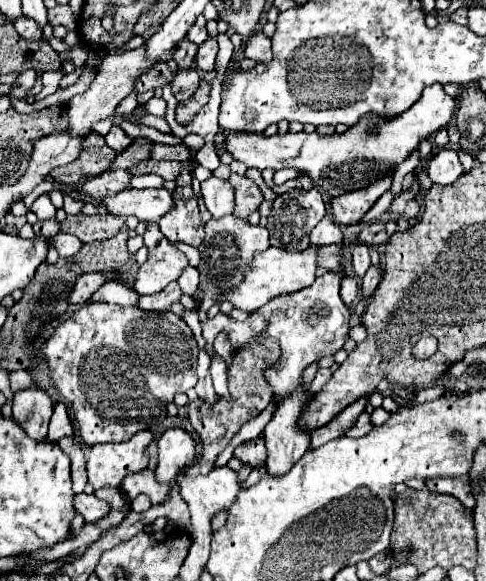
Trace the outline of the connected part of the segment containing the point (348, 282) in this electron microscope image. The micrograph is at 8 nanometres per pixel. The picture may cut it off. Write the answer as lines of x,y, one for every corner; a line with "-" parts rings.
345,276
341,280
341,298
345,300
345,304
353,304
355,298
357,298
357,292
359,292
359,284
353,276

